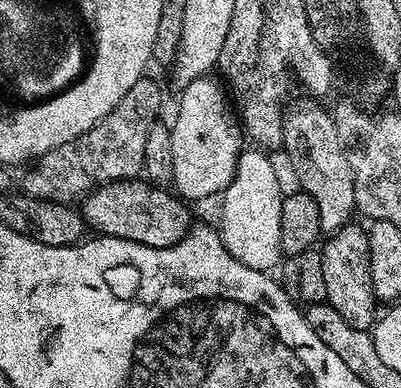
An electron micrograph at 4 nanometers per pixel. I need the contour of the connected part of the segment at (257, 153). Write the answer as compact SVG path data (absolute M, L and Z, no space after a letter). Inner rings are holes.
M257 147L241 152L235 167L235 175L221 194L222 225L220 232L224 247L244 267L270 271L283 260L280 243L280 211L282 192L276 173L271 169L270 157Z

